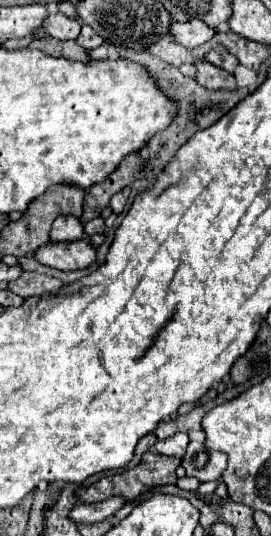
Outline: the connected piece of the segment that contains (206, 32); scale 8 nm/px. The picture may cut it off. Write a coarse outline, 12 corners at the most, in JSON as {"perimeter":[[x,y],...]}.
{"perimeter":[[201,19],[173,21],[171,33],[185,47],[207,43],[217,31]]}

